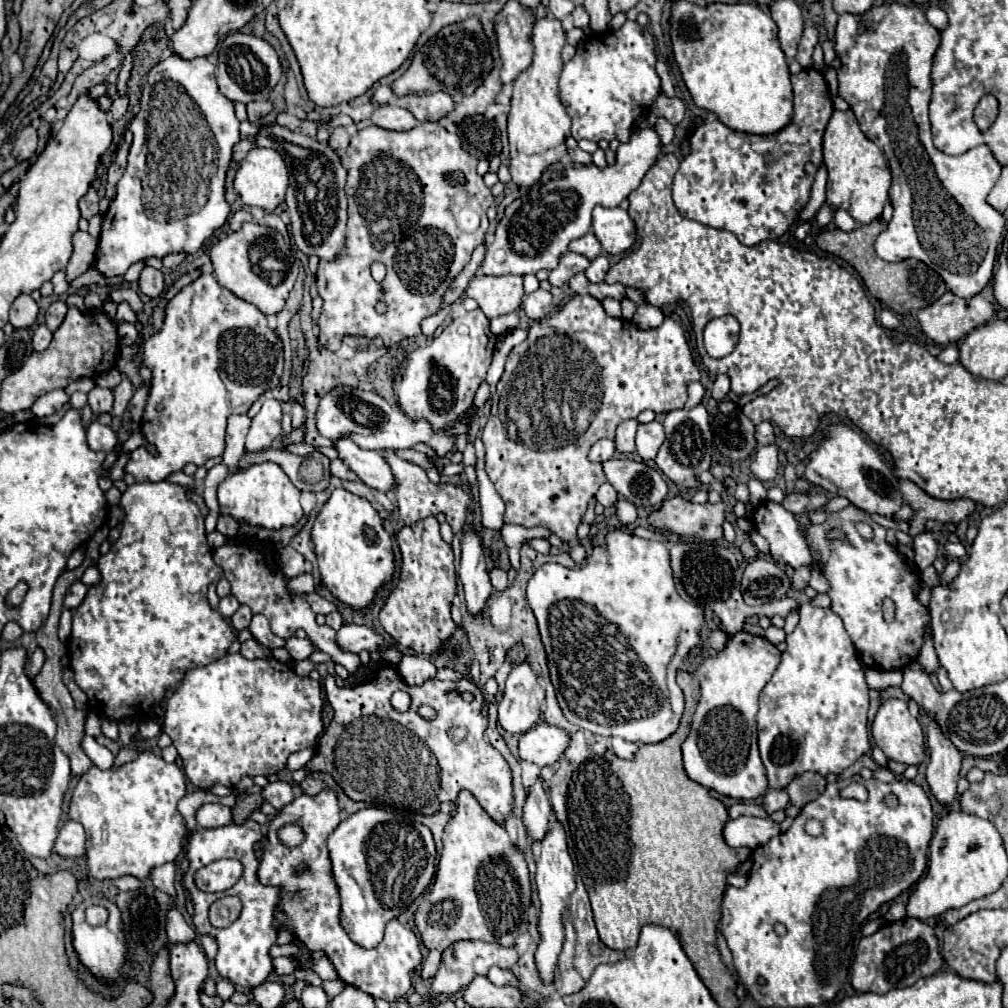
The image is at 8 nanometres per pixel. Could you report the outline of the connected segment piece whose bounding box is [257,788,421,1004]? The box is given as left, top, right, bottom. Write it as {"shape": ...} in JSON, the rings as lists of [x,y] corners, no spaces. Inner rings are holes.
{"shape":[[[325,788],[315,796],[301,794],[269,822],[267,846],[257,876],[265,886],[281,886],[281,904],[275,916],[277,930],[291,930],[309,950],[323,950],[345,984],[351,984],[375,998],[383,998],[393,1004],[411,990],[411,974],[421,964],[419,942],[415,932],[397,918],[387,922],[385,938],[375,950],[365,950],[349,940],[345,928],[339,922],[341,898],[333,880],[333,868],[327,850],[327,836],[339,826],[339,822],[341,808],[333,790]],[[287,822],[301,824],[305,832],[305,842],[297,848],[287,848],[277,840],[277,830]]]}

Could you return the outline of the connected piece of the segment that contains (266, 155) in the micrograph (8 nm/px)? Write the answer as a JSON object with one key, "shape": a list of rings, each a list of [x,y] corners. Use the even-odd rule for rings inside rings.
{"shape":[[[253,148],[239,164],[235,190],[243,204],[273,212],[283,200],[289,184],[289,172],[279,152],[271,148]]]}

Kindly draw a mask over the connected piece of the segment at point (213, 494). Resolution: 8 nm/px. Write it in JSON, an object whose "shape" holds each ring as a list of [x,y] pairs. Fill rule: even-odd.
{"shape":[[[217,464],[209,470],[207,478],[205,478],[205,492],[203,492],[203,498],[205,498],[205,504],[209,508],[209,514],[205,518],[205,530],[207,532],[213,532],[215,530],[215,524],[217,524],[217,518],[219,518],[219,504],[217,504],[217,486],[229,476],[229,468],[225,464]]]}

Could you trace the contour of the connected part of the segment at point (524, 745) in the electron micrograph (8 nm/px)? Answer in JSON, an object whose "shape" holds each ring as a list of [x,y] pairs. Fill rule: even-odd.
{"shape":[[[537,724],[519,740],[519,758],[537,766],[555,764],[569,748],[571,734],[551,724]]]}

